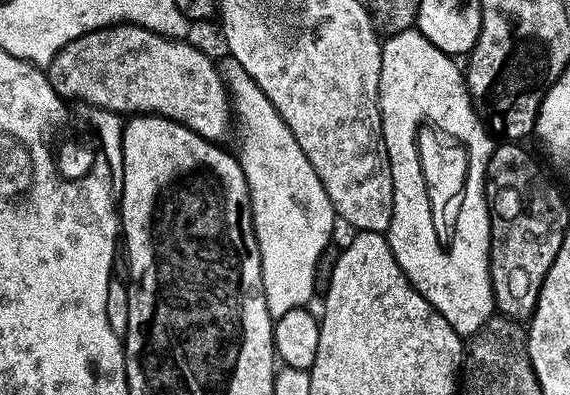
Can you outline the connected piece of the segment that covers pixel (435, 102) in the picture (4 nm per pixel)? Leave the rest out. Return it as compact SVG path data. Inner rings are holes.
M410 28L396 36L386 37L386 39L382 41L382 46L379 109L383 115L383 137L385 138L385 146L389 154L389 166L391 167L391 177L393 178L393 218L389 222L385 235L395 255L395 261L399 263L401 270L409 278L411 285L442 314L445 318L445 322L449 322L449 326L453 326L453 330L459 336L470 338L486 320L491 319L493 313L496 311L495 299L493 298L493 286L491 285L491 210L487 207L487 163L491 157L493 136L486 123L481 119L479 113L475 111L475 105L472 104L471 96L467 93L467 81L465 79L464 69L460 67L460 65L458 68L458 66L455 65L458 63L456 63L452 57L447 56L441 50L437 50L437 46L433 46L433 42L429 42L429 38L425 38L415 28ZM433 136L447 136L447 138L451 140L451 144L459 148L459 150L455 150L455 148L445 146L443 154L445 154L445 164L447 164L449 168L441 168L441 144L439 144ZM463 158L465 158L467 166L469 166L469 160L471 160L471 176L469 176L469 192L467 192L467 206L465 206L465 208L477 208L475 212L479 212L479 272L477 272L477 264L475 264L475 272L463 272L463 268L461 268L461 266L465 266L465 260L469 260L469 250L467 250L467 246L463 246L463 258L443 258L443 256L441 256L439 248L437 248L437 238L433 236L433 230L431 230L431 216L429 216L427 194L425 194L425 192L431 192L433 196L441 198L441 188L449 188L449 180L461 180L461 174L465 174L465 172L463 172L463 164L461 164Z

